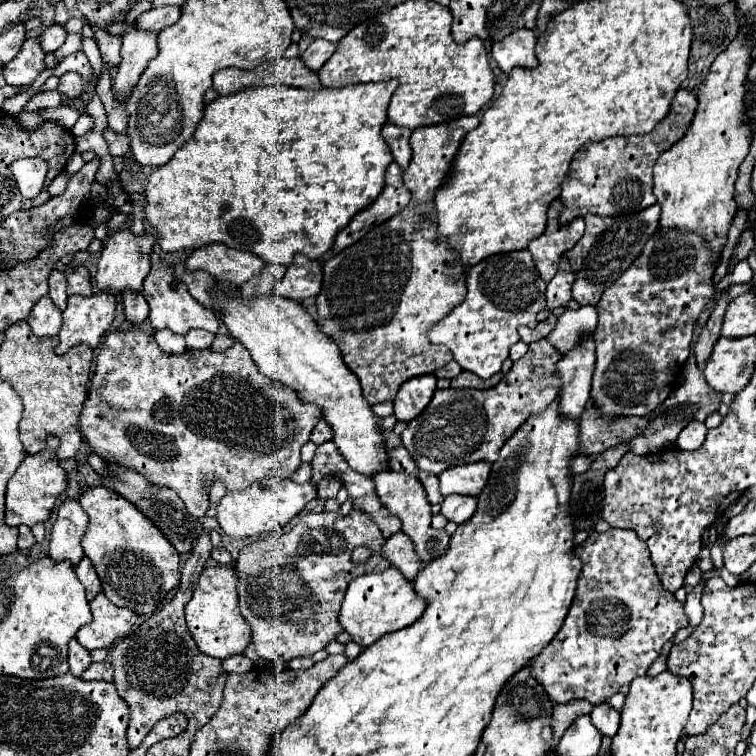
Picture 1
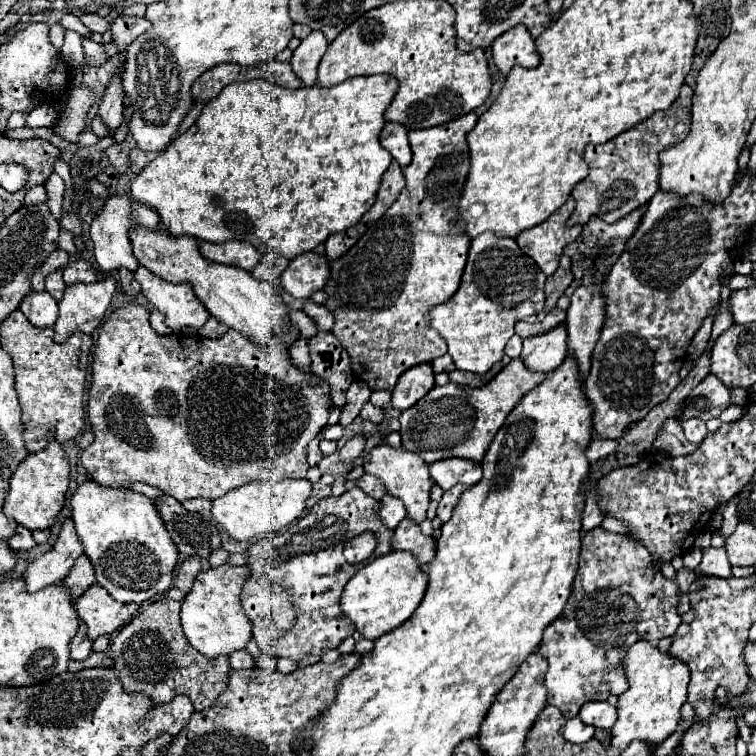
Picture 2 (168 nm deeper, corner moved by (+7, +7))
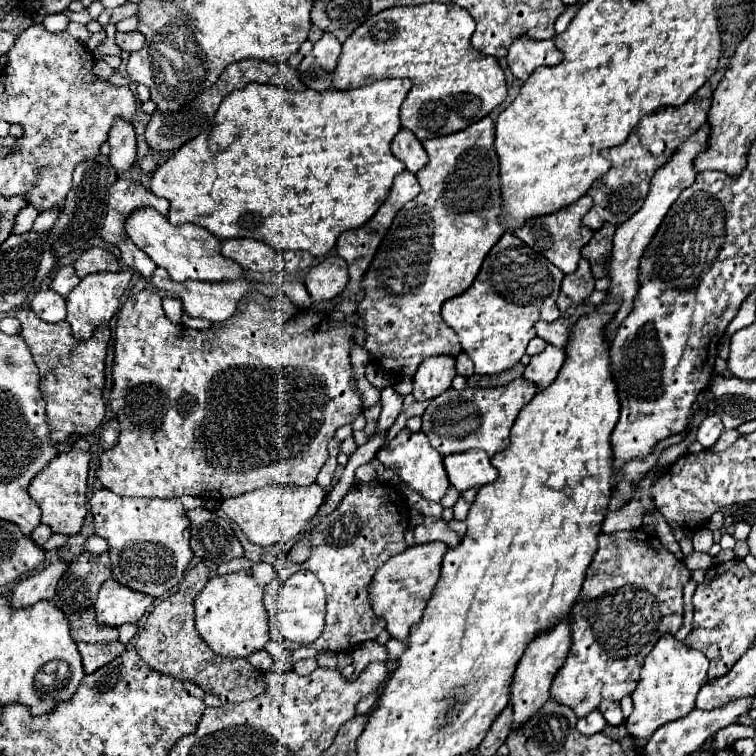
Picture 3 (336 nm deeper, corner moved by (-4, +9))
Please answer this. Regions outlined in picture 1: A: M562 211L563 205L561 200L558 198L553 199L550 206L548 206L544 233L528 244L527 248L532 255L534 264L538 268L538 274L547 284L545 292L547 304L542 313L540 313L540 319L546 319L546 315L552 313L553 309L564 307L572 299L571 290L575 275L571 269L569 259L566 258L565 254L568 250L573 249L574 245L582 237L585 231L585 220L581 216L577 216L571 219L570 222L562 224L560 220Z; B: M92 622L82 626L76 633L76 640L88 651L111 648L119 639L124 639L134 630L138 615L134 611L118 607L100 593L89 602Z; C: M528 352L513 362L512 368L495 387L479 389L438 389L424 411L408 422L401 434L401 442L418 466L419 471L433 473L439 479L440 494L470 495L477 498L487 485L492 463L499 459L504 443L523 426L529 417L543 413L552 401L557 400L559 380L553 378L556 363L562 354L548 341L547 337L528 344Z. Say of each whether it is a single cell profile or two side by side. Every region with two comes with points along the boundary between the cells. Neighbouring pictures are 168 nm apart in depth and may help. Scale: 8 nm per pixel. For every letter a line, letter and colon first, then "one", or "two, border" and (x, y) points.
A: two, border (564, 256), (559, 259), (557, 271), (547, 284)
B: one
C: two, border (491, 463), (482, 459), (450, 466), (437, 476)

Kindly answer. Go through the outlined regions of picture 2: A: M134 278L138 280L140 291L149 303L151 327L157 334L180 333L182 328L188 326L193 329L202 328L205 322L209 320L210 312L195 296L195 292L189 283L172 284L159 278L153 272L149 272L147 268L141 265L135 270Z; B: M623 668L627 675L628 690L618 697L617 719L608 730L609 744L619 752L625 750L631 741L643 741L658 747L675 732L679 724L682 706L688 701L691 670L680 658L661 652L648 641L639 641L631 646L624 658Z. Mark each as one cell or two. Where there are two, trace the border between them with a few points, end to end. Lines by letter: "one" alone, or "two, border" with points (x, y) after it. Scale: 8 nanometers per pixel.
A: two, border (151, 309), (158, 309), (164, 315), (164, 323), (173, 332)
B: one

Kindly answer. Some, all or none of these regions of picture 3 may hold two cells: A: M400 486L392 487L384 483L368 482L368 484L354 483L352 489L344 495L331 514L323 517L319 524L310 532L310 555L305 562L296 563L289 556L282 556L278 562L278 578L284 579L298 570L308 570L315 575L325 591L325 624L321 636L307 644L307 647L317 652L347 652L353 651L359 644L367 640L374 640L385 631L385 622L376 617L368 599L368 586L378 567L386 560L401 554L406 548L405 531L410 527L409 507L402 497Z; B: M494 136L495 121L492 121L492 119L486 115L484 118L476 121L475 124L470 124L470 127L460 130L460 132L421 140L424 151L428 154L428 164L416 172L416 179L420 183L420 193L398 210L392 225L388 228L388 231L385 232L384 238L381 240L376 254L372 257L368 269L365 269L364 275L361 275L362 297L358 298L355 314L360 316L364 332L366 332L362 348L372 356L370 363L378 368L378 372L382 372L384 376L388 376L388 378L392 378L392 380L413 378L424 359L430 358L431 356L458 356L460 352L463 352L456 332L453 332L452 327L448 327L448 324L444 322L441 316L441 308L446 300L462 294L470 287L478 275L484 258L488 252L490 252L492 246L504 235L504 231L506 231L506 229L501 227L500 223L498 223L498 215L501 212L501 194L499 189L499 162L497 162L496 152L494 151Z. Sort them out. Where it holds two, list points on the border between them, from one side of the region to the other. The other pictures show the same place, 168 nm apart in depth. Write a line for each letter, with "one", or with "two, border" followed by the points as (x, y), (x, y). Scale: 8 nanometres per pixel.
A: one
B: one

